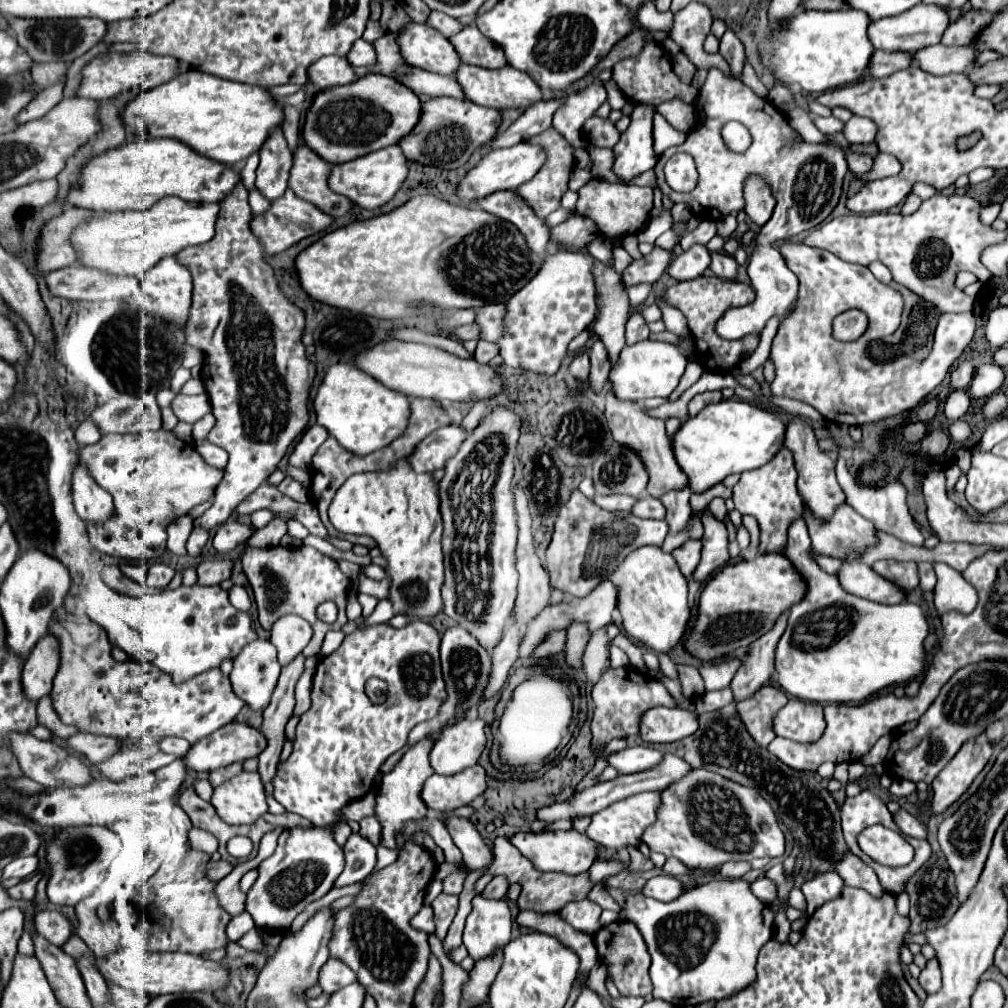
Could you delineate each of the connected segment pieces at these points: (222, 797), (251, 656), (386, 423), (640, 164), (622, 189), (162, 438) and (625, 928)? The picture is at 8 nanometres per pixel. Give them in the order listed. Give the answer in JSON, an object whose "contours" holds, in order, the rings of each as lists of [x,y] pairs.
{"contours":[[[[241,771],[231,781],[215,787],[211,805],[229,825],[251,825],[267,813],[265,791],[259,773]]],[[[255,639],[243,647],[233,659],[231,685],[251,709],[265,709],[277,683],[281,665],[277,663],[277,649],[269,639]]],[[[333,365],[313,401],[317,423],[325,427],[341,447],[363,457],[391,445],[405,435],[411,417],[409,397],[397,393],[355,365]]],[[[635,105],[631,113],[631,125],[621,133],[619,143],[613,147],[615,165],[613,171],[629,181],[655,167],[657,153],[653,149],[653,115],[655,105]]],[[[593,179],[579,189],[579,201],[575,213],[589,217],[597,223],[599,231],[609,239],[621,239],[625,235],[641,233],[651,217],[653,209],[653,189],[651,187],[633,187],[623,183],[607,183],[603,179]]],[[[147,431],[139,435],[103,435],[95,445],[87,445],[79,451],[83,463],[91,467],[91,477],[99,487],[111,493],[115,501],[115,511],[109,521],[103,523],[85,523],[89,539],[95,549],[107,555],[125,557],[125,559],[155,559],[161,557],[167,547],[167,527],[171,521],[187,515],[195,505],[209,501],[219,485],[223,473],[211,469],[203,463],[199,453],[189,447],[185,441],[177,439],[171,431]]],[[[615,921],[599,929],[599,933],[593,935],[593,943],[597,947],[597,955],[601,965],[607,971],[607,977],[615,983],[621,995],[633,995],[633,997],[645,997],[651,993],[651,979],[649,979],[649,963],[651,957],[647,953],[645,941],[641,933],[631,925],[629,921]]]]}

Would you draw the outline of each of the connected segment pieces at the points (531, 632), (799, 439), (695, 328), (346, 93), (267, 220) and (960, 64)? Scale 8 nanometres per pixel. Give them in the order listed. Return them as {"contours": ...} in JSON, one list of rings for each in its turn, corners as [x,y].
{"contours":[[[[603,581],[601,585],[597,585],[587,597],[583,599],[571,599],[571,601],[563,601],[559,605],[547,605],[547,609],[543,609],[539,613],[539,617],[535,621],[531,621],[531,627],[527,627],[527,633],[525,633],[525,639],[523,639],[523,645],[521,645],[521,657],[527,657],[531,653],[531,649],[535,645],[539,645],[539,639],[543,641],[543,637],[553,631],[553,629],[565,629],[571,621],[587,621],[589,623],[589,629],[595,631],[595,629],[601,629],[605,625],[611,623],[611,613],[613,609],[617,607],[617,597],[619,597],[619,589],[615,589],[613,581]]],[[[793,415],[789,419],[787,433],[785,433],[785,447],[793,451],[795,467],[797,467],[797,473],[799,473],[797,487],[799,487],[799,493],[801,493],[803,501],[811,507],[811,511],[819,519],[829,519],[833,509],[837,509],[845,501],[845,493],[843,493],[843,489],[841,489],[841,485],[837,483],[837,477],[835,477],[835,459],[827,457],[827,453],[823,453],[819,449],[813,427],[807,421],[803,421],[803,417],[799,417],[799,415]]],[[[701,275],[693,281],[681,281],[681,283],[675,283],[673,287],[669,287],[665,291],[665,299],[687,317],[689,329],[695,339],[695,349],[697,349],[695,355],[705,365],[705,369],[731,371],[743,359],[745,351],[757,349],[759,337],[745,337],[743,341],[729,341],[729,339],[719,337],[715,331],[715,323],[719,321],[719,317],[723,317],[723,313],[727,309],[737,307],[737,305],[749,305],[755,299],[755,293],[749,285],[739,283],[739,281],[723,281],[715,275]]],[[[367,73],[355,83],[319,91],[307,111],[303,139],[323,159],[347,163],[377,149],[397,145],[421,119],[421,99],[391,77]]],[[[287,189],[287,193],[283,195],[283,199],[273,201],[271,209],[263,217],[253,217],[251,219],[251,229],[263,241],[265,253],[267,255],[277,255],[277,253],[287,251],[289,247],[297,245],[301,239],[305,239],[305,237],[309,237],[313,233],[325,231],[331,223],[333,223],[333,217],[329,217],[327,213],[323,213],[319,207],[309,205],[307,201],[303,201],[301,197],[297,197],[291,189]]],[[[931,45],[927,49],[919,49],[913,55],[915,63],[931,73],[931,75],[947,75],[947,73],[965,73],[969,67],[975,65],[977,49],[969,47],[945,47],[945,45]]]]}

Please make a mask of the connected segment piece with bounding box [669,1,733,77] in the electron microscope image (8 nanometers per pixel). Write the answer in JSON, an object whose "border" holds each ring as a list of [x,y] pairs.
{"border":[[[691,1],[687,7],[677,11],[673,15],[673,25],[669,31],[669,37],[681,47],[681,51],[689,57],[689,61],[697,69],[719,69],[727,77],[731,75],[731,69],[727,67],[727,61],[719,55],[709,55],[703,49],[703,39],[707,37],[711,29],[711,11],[697,3]]]}

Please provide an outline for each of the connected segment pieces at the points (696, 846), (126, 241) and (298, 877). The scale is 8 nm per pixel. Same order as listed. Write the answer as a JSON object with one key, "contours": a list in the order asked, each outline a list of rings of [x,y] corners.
{"contours":[[[[691,769],[661,793],[657,821],[645,829],[641,841],[651,851],[675,857],[689,869],[711,869],[727,861],[753,861],[757,857],[781,857],[785,851],[783,831],[771,805],[755,789],[705,769]]],[[[167,197],[147,211],[99,213],[89,225],[81,225],[73,233],[73,245],[79,249],[79,265],[103,269],[115,275],[141,277],[161,259],[177,255],[191,245],[203,245],[215,237],[219,205],[191,203],[179,197]]],[[[293,827],[279,837],[275,853],[259,865],[259,877],[247,893],[247,911],[257,927],[287,931],[293,919],[313,901],[321,899],[345,867],[343,849],[329,827]]]]}

